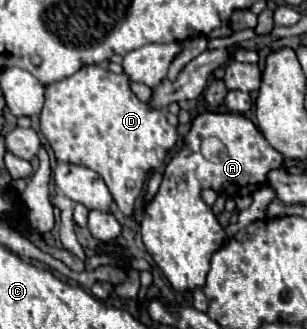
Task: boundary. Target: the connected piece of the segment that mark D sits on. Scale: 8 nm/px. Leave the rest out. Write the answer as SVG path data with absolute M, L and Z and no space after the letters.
M101 65L83 67L75 75L63 79L63 81L47 85L45 105L43 105L43 111L39 117L39 127L41 127L41 135L47 143L47 147L53 151L57 161L83 165L101 175L101 179L105 181L105 185L109 187L109 191L113 195L113 201L123 211L123 215L133 213L133 205L135 205L137 197L141 195L147 177L153 171L161 169L167 153L175 147L175 143L179 139L177 127L169 125L169 121L161 109L155 109L149 103L143 103L135 97L135 93L131 91L131 79L127 73L117 75Z

